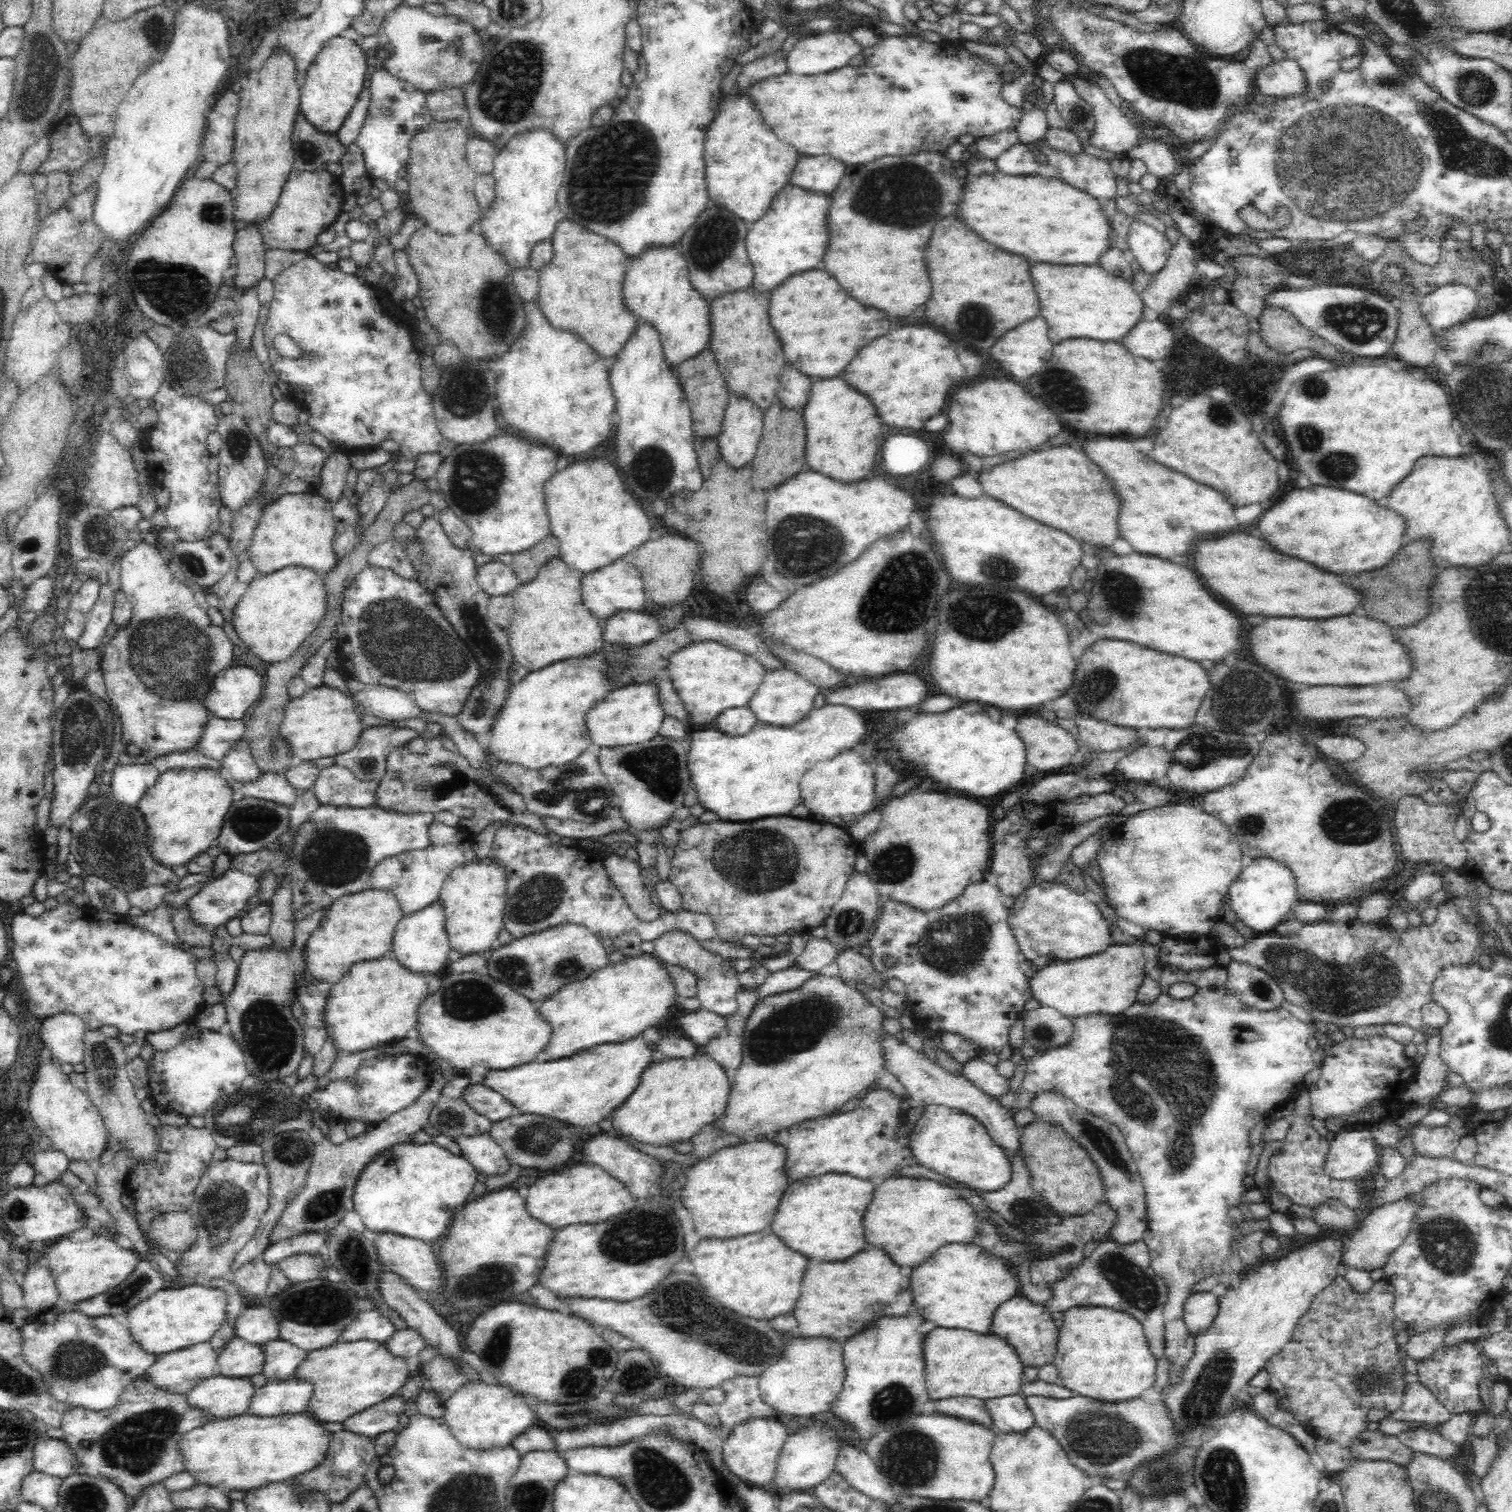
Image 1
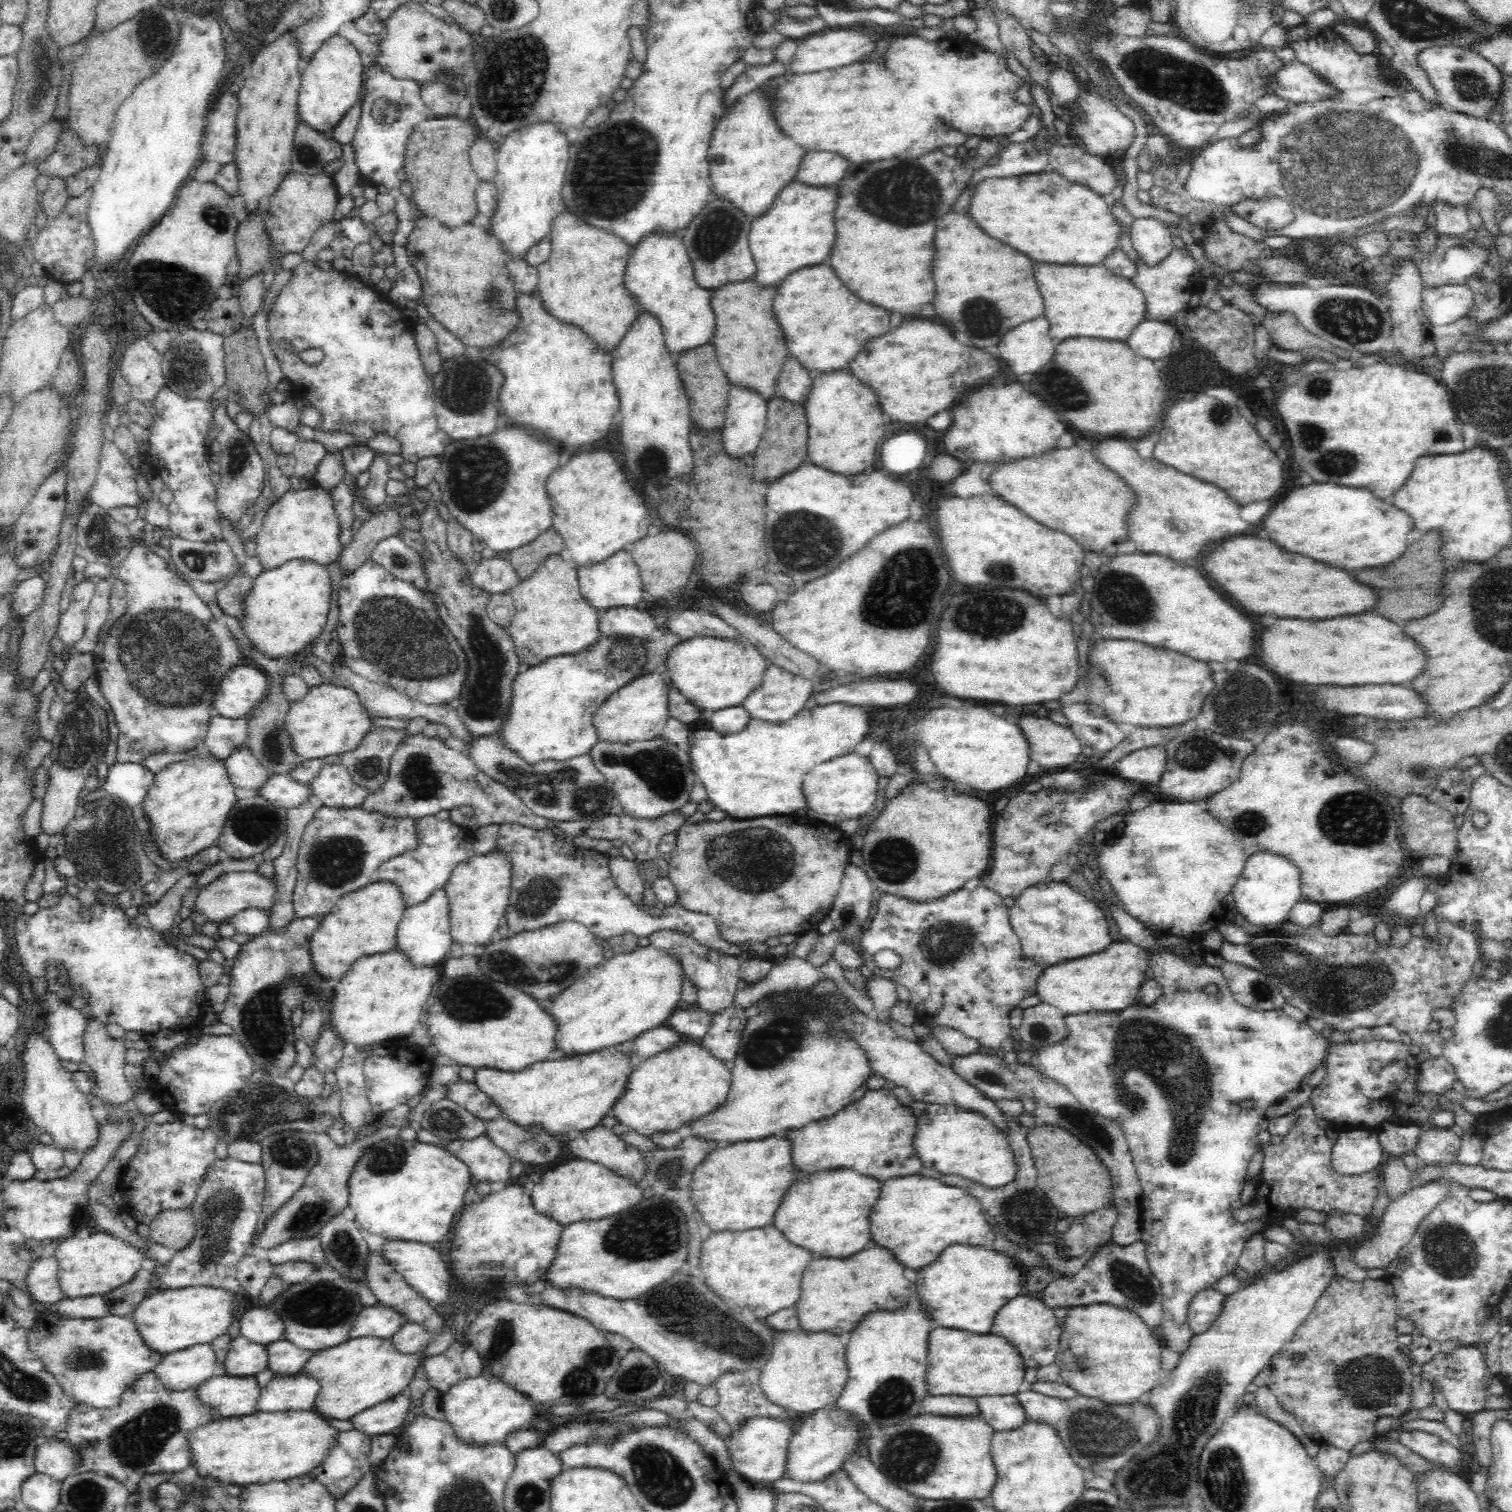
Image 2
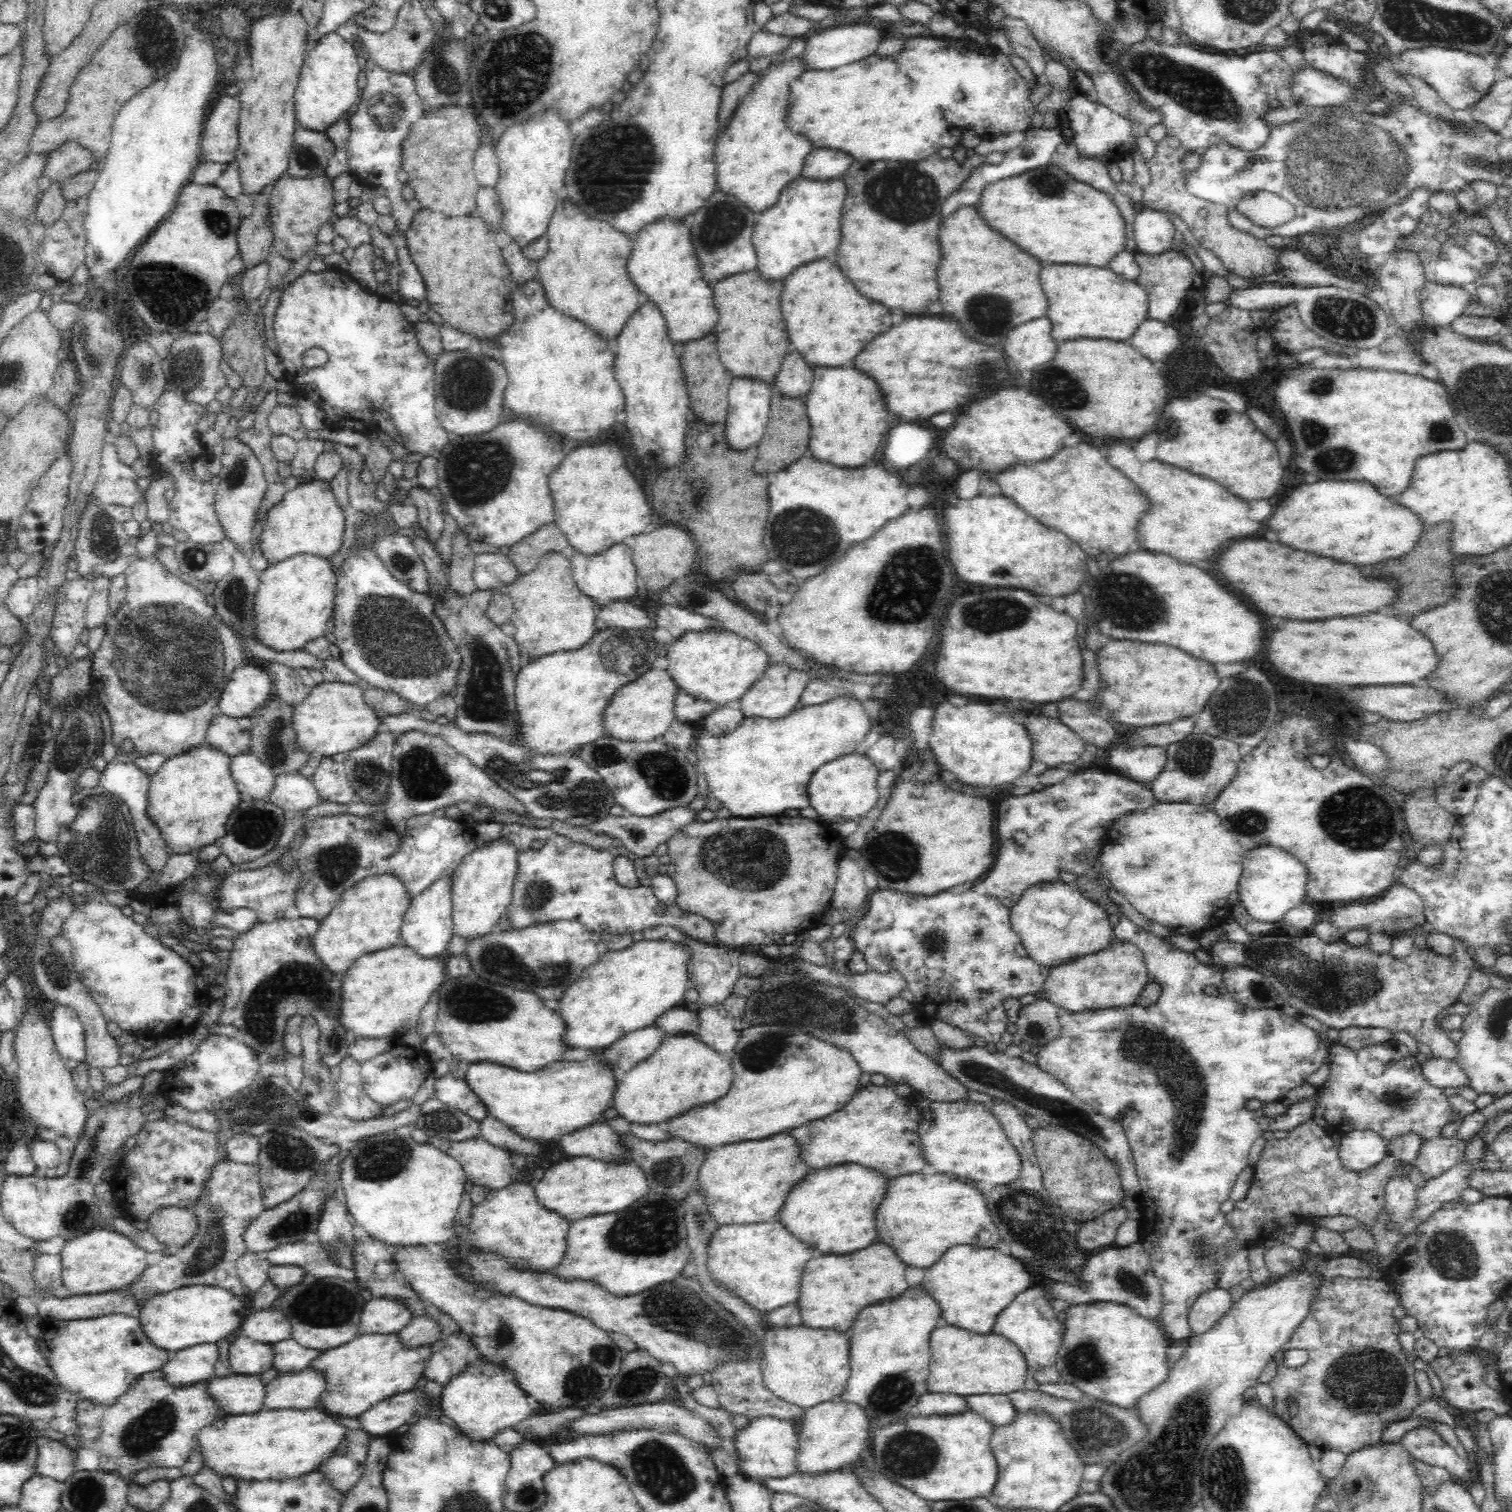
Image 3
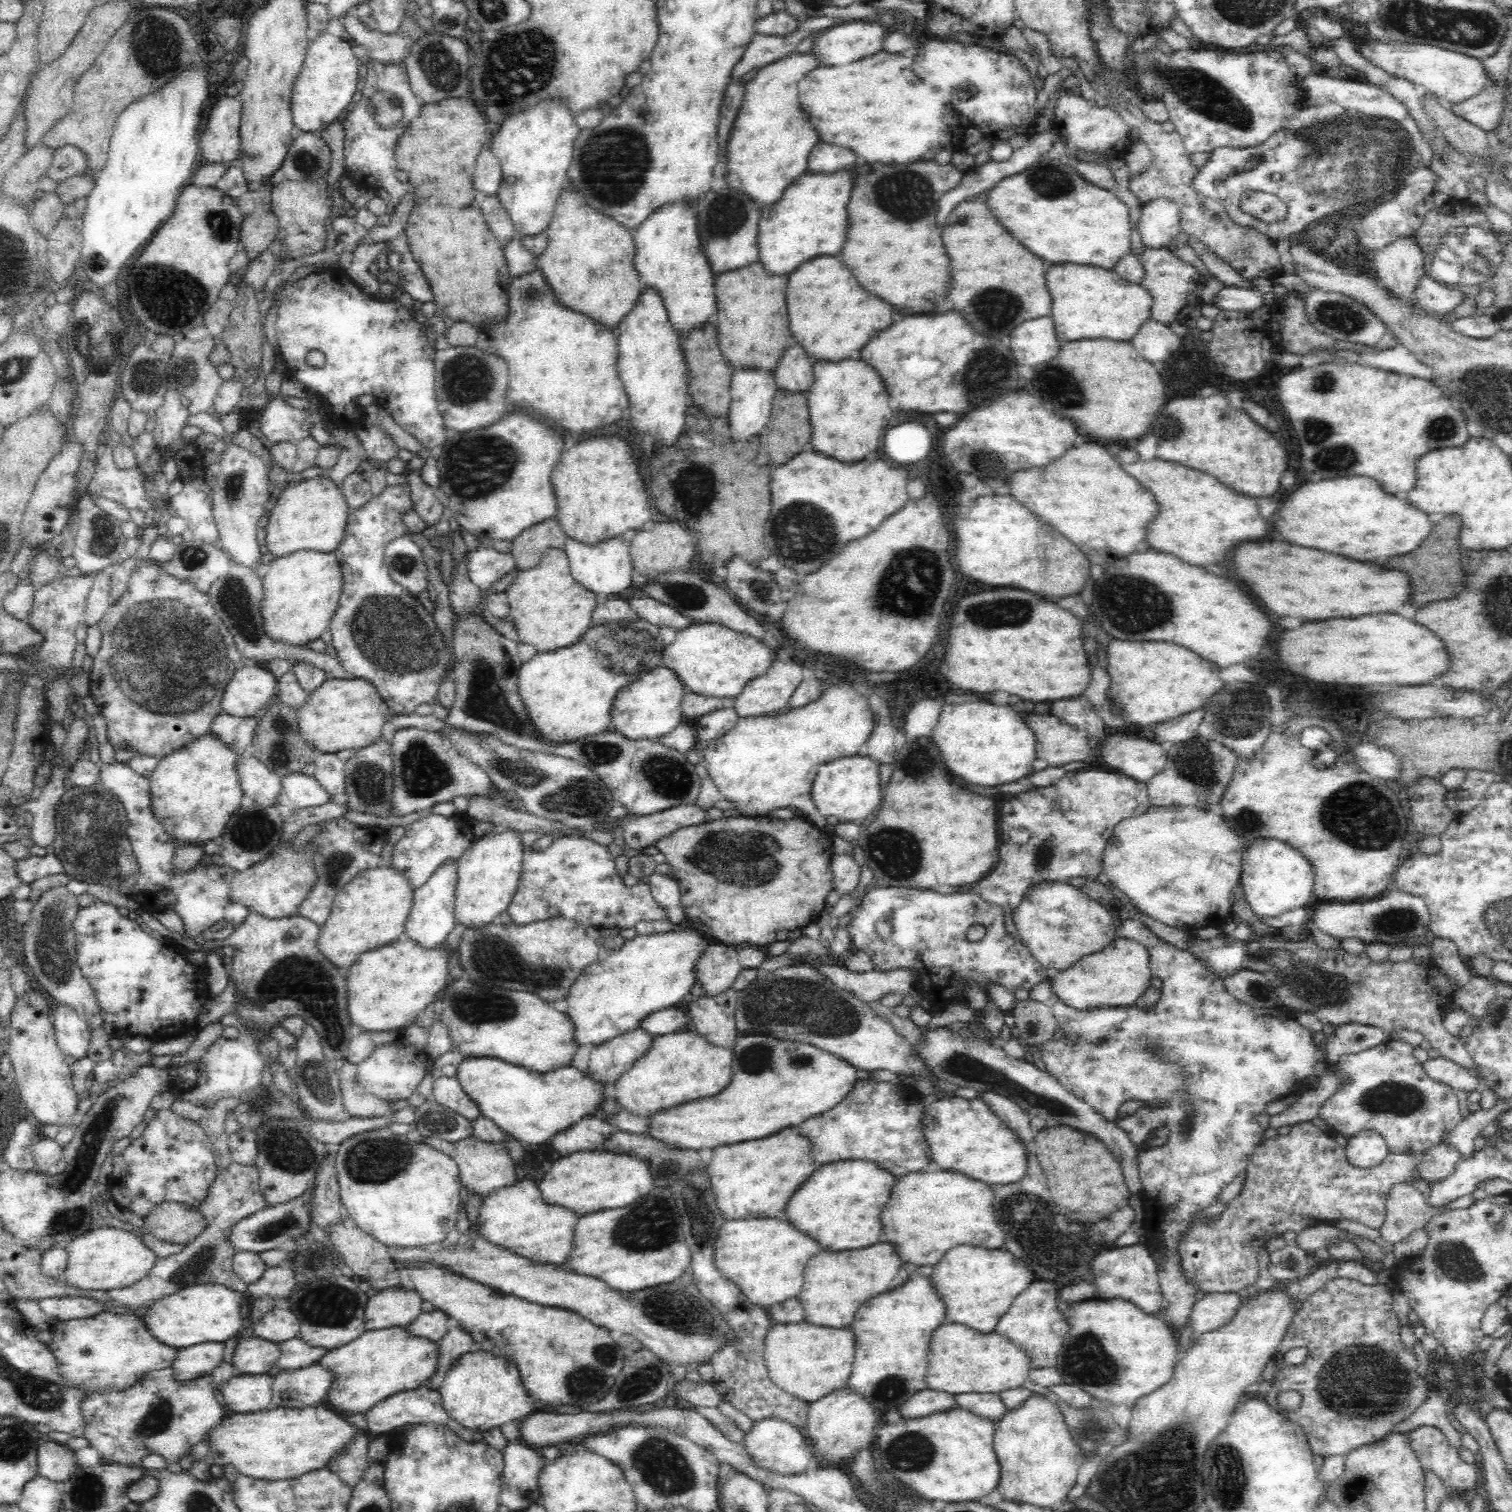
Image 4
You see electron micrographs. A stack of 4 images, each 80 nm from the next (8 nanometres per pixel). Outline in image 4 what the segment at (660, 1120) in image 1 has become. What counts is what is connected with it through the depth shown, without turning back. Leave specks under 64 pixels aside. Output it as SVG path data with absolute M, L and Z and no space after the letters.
M691 1028L656 1035L652 1044L651 1050L614 1082L618 1106L632 1116L648 1119L686 1102L712 1098L732 1082L732 1053L714 1047Z

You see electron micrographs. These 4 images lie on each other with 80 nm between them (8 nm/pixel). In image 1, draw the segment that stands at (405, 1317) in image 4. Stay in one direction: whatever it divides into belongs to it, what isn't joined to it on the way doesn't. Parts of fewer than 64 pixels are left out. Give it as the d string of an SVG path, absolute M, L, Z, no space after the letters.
M368 1309L357 1314L350 1324L344 1326L338 1340L342 1342L372 1340L385 1343L395 1332L396 1327L388 1317L376 1309Z

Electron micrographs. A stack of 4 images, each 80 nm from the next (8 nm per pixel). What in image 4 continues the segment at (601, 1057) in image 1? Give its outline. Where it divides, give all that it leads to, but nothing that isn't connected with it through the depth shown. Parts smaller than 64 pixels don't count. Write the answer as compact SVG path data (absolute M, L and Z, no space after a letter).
M462 1059L462 1062L458 1064L456 1077L460 1079L464 1091L476 1101L482 1115L494 1121L498 1127L526 1146L528 1144L534 1146L551 1140L556 1134L582 1122L586 1116L595 1115L608 1096L606 1081L594 1079L588 1071L578 1070L571 1064L551 1068L548 1072L537 1073L514 1064L504 1063L499 1059Z

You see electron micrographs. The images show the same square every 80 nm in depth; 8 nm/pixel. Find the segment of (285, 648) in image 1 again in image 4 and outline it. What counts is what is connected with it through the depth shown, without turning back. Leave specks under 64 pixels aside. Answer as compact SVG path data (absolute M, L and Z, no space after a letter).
M300 550L271 562L261 581L263 595L259 604L262 631L270 640L305 646L322 636L339 601L342 579L338 557L337 552Z

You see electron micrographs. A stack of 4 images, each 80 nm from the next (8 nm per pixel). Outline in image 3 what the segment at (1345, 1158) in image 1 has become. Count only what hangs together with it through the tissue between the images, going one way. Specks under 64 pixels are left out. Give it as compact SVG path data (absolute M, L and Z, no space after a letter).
M1370 1130L1345 1133L1335 1148L1341 1167L1356 1172L1372 1168L1388 1154L1384 1138Z

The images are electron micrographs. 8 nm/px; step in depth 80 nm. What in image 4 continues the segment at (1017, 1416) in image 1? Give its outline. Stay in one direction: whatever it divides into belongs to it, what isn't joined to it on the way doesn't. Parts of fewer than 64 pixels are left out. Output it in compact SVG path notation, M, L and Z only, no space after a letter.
M968 1392L956 1396L960 1408L992 1420L995 1424L1001 1422L1009 1412L1009 1409L1004 1405L1002 1396L998 1393Z

